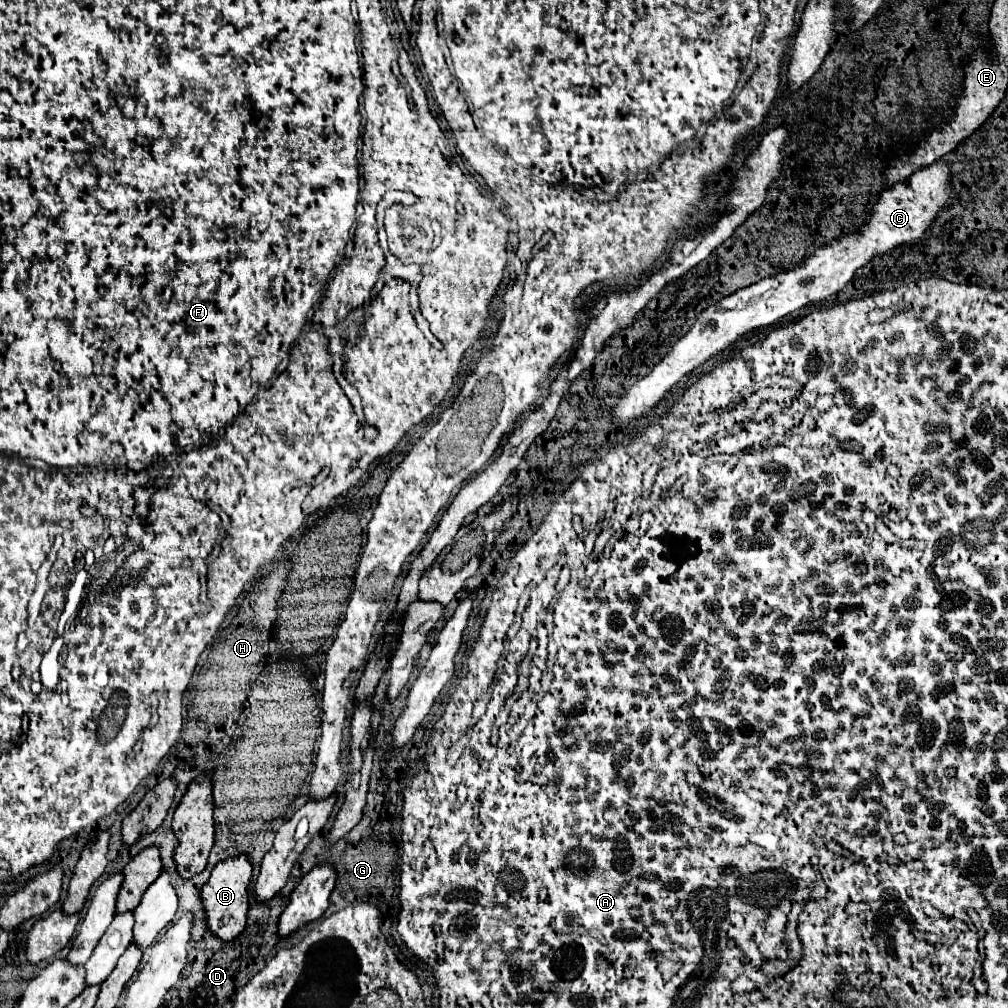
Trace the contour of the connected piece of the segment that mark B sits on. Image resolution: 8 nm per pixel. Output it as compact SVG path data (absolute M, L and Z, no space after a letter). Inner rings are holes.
M245 853L229 857L219 861L213 871L209 881L205 883L205 887L201 889L201 897L203 897L203 905L207 911L207 925L209 929L225 939L231 941L235 939L245 923L247 923L247 911L249 911L249 883L251 883L251 873L253 873L253 865L249 861L249 857Z

